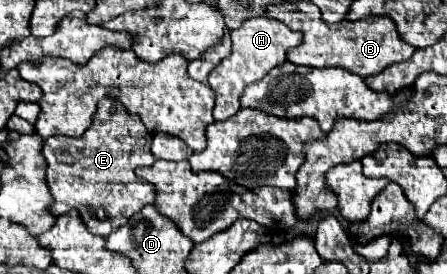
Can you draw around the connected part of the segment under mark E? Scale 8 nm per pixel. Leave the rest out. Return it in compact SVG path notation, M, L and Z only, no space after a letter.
M101 100L93 116L91 126L79 138L47 138L41 154L47 162L47 186L53 196L51 214L61 216L69 210L77 210L87 230L97 236L109 236L123 226L143 206L153 202L153 186L141 182L135 176L137 166L153 164L155 158L149 150L151 134L145 130L139 118L127 114L117 104Z

